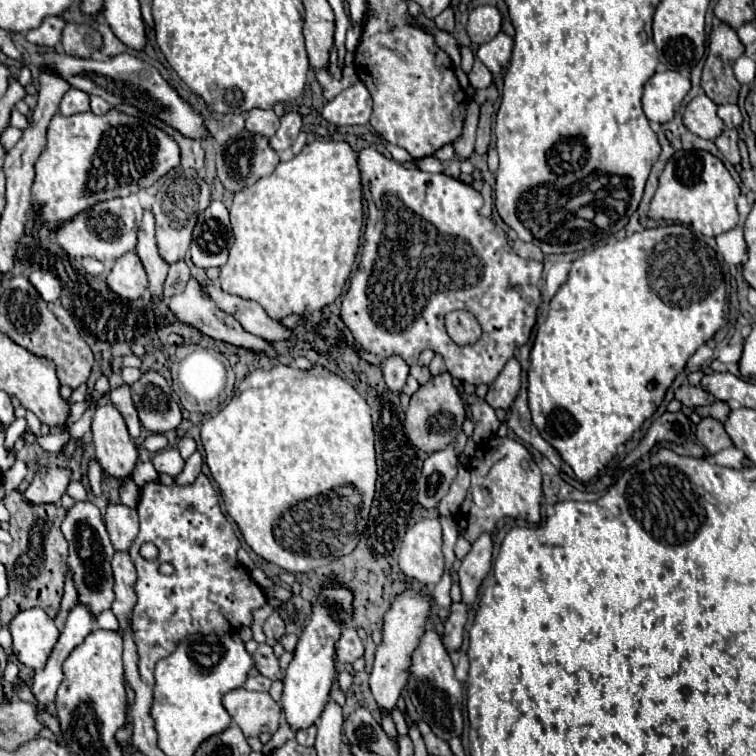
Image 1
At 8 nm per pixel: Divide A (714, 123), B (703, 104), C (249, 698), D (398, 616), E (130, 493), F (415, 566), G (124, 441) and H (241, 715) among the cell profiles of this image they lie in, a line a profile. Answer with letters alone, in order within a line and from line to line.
A B
C H
D
E
F
G

